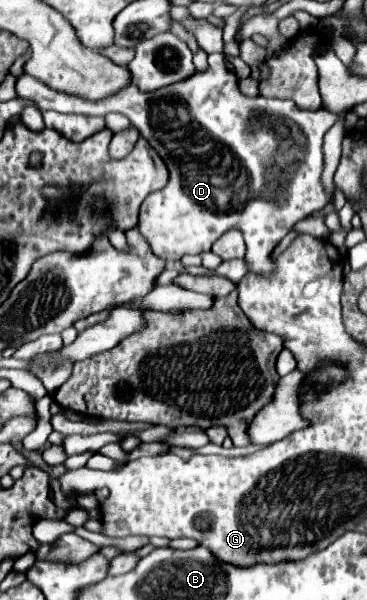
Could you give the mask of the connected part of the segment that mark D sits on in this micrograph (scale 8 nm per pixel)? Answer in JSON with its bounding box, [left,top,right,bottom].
[16,52,336,274]

